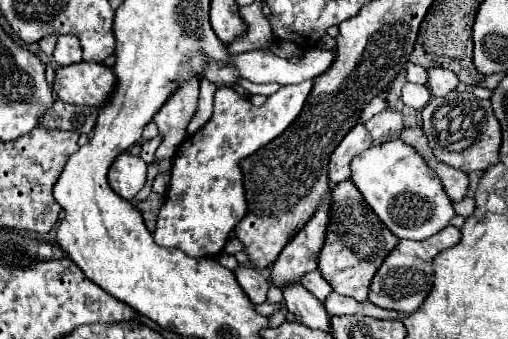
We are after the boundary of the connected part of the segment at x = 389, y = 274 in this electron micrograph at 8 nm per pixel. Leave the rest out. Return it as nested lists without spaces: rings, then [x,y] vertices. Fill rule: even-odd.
[[[446,226],[438,234],[426,238],[426,240],[420,240],[420,242],[400,240],[400,244],[386,256],[380,270],[376,272],[376,276],[370,284],[368,300],[386,310],[402,312],[406,316],[412,314],[424,302],[424,298],[428,296],[428,292],[432,288],[432,282],[434,282],[432,258],[458,242],[460,242],[460,230],[456,226]]]

